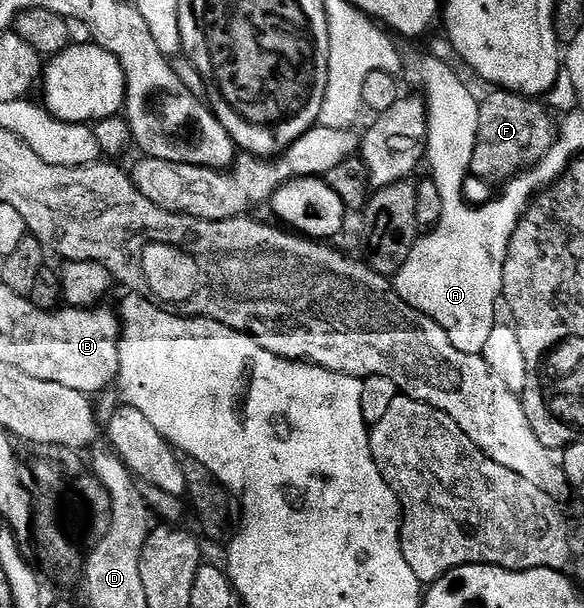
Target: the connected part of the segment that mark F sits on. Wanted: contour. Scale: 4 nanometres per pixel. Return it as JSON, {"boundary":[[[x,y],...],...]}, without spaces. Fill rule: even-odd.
{"boundary":[[[504,90],[490,92],[493,93],[481,100],[479,134],[469,171],[481,180],[508,182],[514,176],[534,168],[543,154],[551,150],[555,139],[555,120],[553,124],[540,99],[519,96],[516,92]]]}

